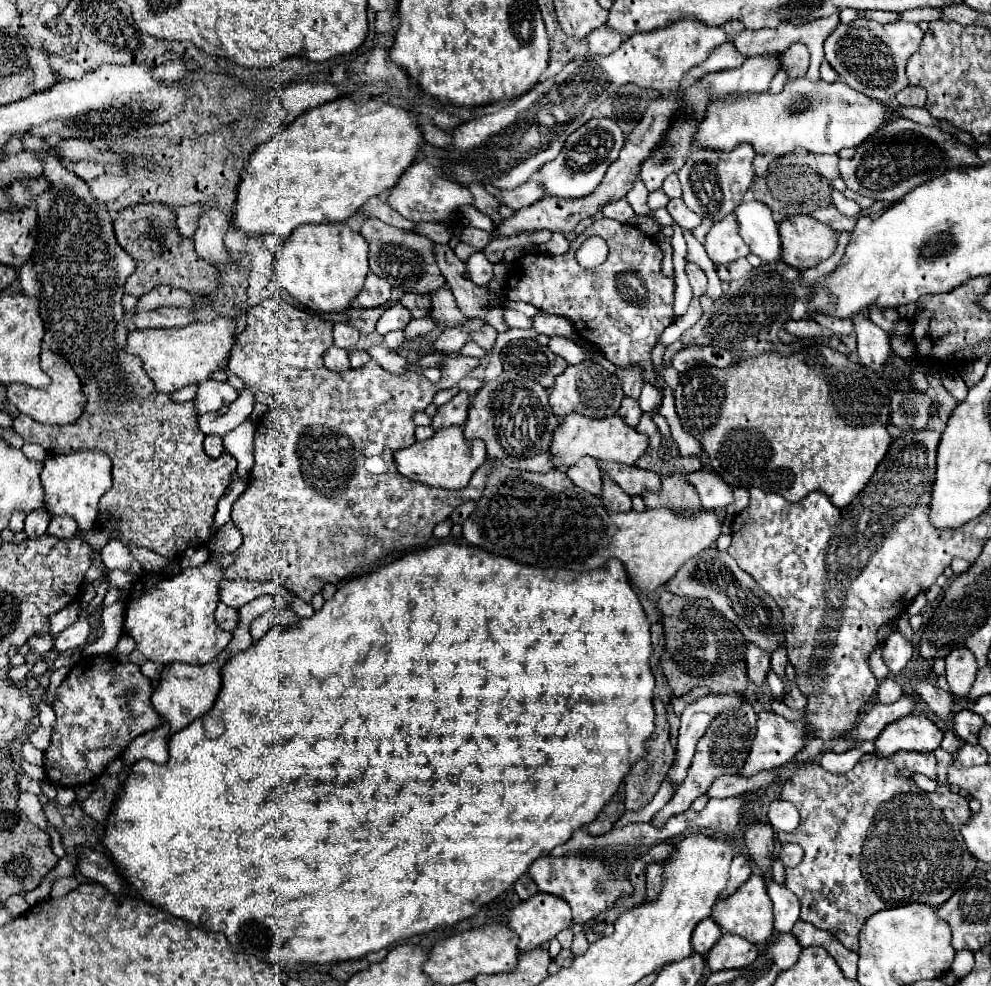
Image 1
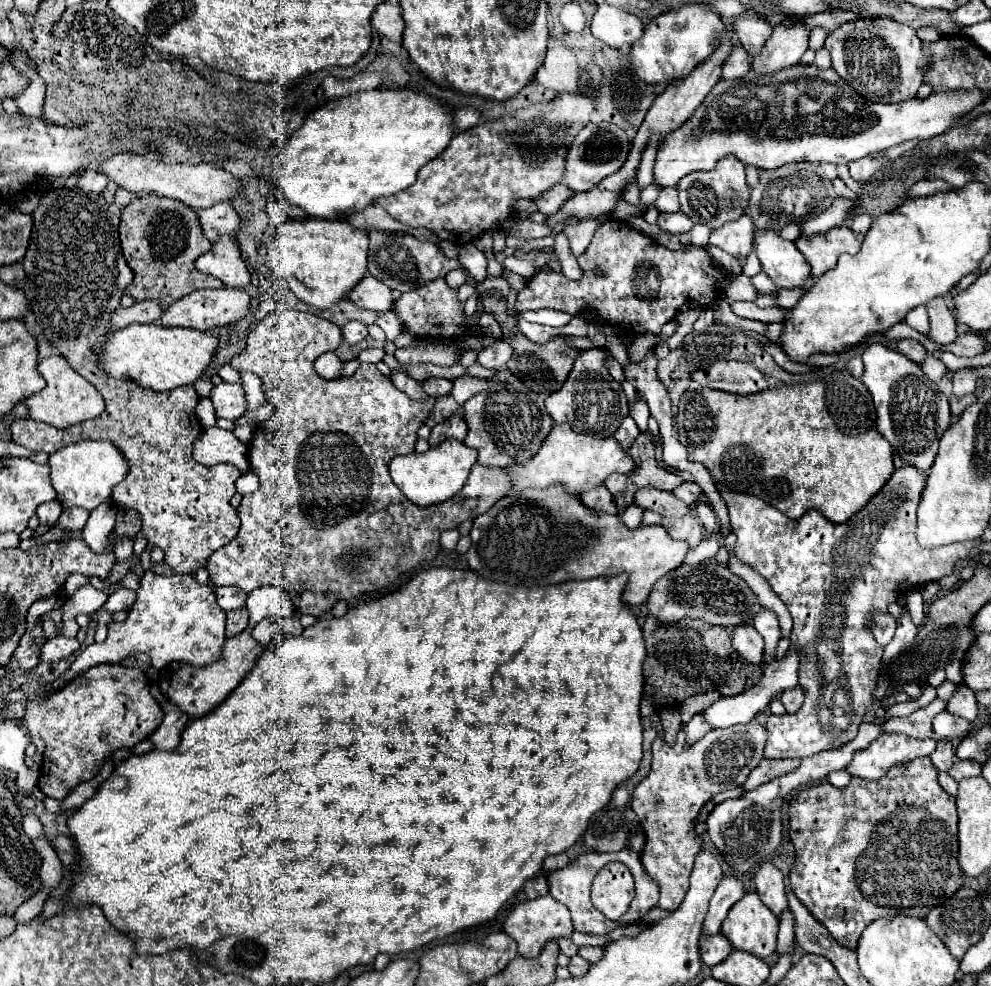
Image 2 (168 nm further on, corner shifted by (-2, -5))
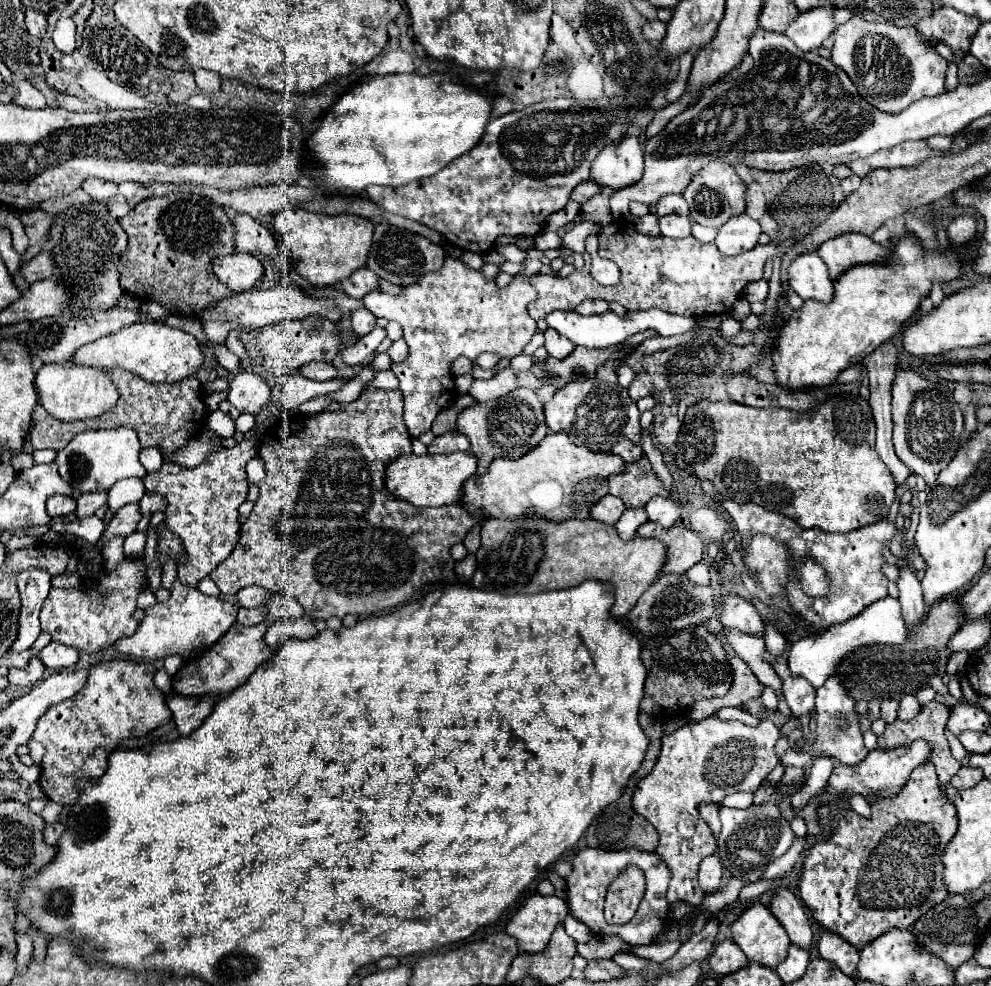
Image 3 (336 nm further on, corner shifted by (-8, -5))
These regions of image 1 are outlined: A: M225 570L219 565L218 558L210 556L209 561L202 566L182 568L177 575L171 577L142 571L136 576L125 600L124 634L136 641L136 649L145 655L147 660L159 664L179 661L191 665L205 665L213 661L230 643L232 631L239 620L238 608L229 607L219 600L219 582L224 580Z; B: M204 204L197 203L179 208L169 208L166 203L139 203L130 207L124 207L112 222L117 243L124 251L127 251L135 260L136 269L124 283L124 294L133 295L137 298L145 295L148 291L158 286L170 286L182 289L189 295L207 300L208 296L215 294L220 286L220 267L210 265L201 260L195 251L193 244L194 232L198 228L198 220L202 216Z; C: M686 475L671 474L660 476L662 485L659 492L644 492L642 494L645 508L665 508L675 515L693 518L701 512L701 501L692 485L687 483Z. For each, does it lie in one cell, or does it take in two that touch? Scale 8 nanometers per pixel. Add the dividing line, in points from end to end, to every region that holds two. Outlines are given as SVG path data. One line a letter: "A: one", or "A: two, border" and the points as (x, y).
A: two, border (219, 601), (214, 610), (216, 624), (223, 630), (231, 632)
B: two, border (175, 209), (176, 227), (182, 236), (191, 238)
C: one

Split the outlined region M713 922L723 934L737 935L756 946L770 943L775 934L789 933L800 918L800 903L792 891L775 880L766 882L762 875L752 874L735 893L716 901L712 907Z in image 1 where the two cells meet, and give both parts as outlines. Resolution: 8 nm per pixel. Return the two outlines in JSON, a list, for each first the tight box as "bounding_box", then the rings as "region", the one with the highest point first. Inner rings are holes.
[{"bounding_box":[712,874,774,946],"region":[[[752,874],[735,893],[716,901],[712,907],[712,918],[723,934],[737,935],[756,946],[761,946],[763,943],[768,944],[774,939],[774,909],[771,898],[767,894],[766,884],[762,875]]]},{"bounding_box":[766,880,800,934],"region":[[[775,880],[766,884],[767,894],[773,903],[775,934],[789,933],[800,918],[800,903],[792,891]]]}]

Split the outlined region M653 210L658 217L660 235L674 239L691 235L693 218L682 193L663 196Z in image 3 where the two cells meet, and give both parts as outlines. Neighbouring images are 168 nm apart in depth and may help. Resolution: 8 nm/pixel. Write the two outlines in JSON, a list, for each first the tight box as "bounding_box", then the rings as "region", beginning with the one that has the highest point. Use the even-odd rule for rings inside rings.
[{"bounding_box":[653,193,692,217],"region":[[[682,193],[663,196],[653,210],[657,217],[667,215],[692,216]]]},{"bounding_box":[658,215,693,239],"region":[[[667,215],[658,217],[660,235],[683,239],[691,235],[693,218],[688,216]]]}]

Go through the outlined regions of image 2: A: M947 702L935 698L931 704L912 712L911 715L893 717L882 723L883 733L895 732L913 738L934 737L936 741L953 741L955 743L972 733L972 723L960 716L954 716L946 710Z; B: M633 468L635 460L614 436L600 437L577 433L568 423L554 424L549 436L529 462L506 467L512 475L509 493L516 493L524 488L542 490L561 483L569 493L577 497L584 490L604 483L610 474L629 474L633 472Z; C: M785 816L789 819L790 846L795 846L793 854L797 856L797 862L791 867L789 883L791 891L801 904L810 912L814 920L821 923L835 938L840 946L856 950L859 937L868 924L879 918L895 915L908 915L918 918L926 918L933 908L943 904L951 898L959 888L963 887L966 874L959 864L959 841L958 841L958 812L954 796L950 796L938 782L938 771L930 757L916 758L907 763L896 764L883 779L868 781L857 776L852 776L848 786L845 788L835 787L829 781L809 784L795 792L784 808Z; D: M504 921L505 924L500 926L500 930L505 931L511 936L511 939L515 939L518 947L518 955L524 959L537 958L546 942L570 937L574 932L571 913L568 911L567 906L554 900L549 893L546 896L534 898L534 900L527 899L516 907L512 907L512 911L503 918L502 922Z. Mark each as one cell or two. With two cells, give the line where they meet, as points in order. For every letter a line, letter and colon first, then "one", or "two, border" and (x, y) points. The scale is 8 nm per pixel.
A: two, border (945, 710), (943, 709), (931, 721), (931, 729), (934, 736)
B: one
C: one
D: one

